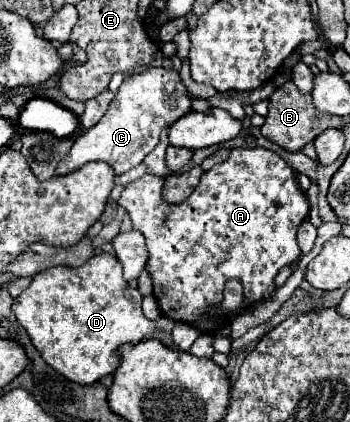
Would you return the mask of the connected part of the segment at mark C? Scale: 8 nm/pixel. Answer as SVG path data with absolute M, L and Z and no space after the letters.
M149 66L145 72L127 76L103 118L75 140L69 154L59 162L55 174L69 174L87 162L105 162L117 174L135 168L157 146L159 134L191 112L191 102L193 98L175 68Z

